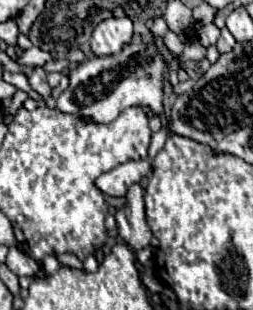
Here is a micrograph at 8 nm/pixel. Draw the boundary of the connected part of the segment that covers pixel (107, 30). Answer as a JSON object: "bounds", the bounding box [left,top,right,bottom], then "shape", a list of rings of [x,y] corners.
{"bounds":[91,17,133,55],"shape":[[[111,17],[101,21],[91,35],[91,51],[95,55],[113,55],[123,49],[133,37],[133,23],[129,17]]]}

